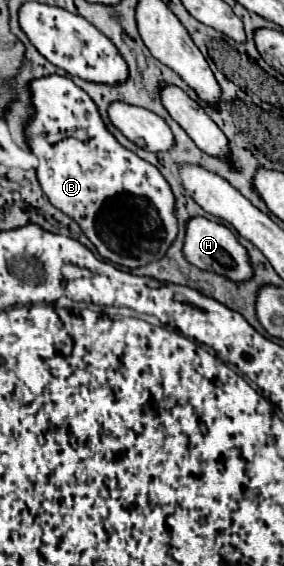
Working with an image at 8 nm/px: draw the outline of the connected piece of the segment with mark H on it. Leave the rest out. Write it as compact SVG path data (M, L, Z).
M194 216L194 220L186 222L186 234L184 234L184 246L182 246L184 258L202 268L202 270L210 270L210 272L218 272L228 276L230 280L246 280L252 276L252 268L248 262L248 254L244 250L244 246L236 240L236 236L222 224L212 222L208 218L202 216Z

